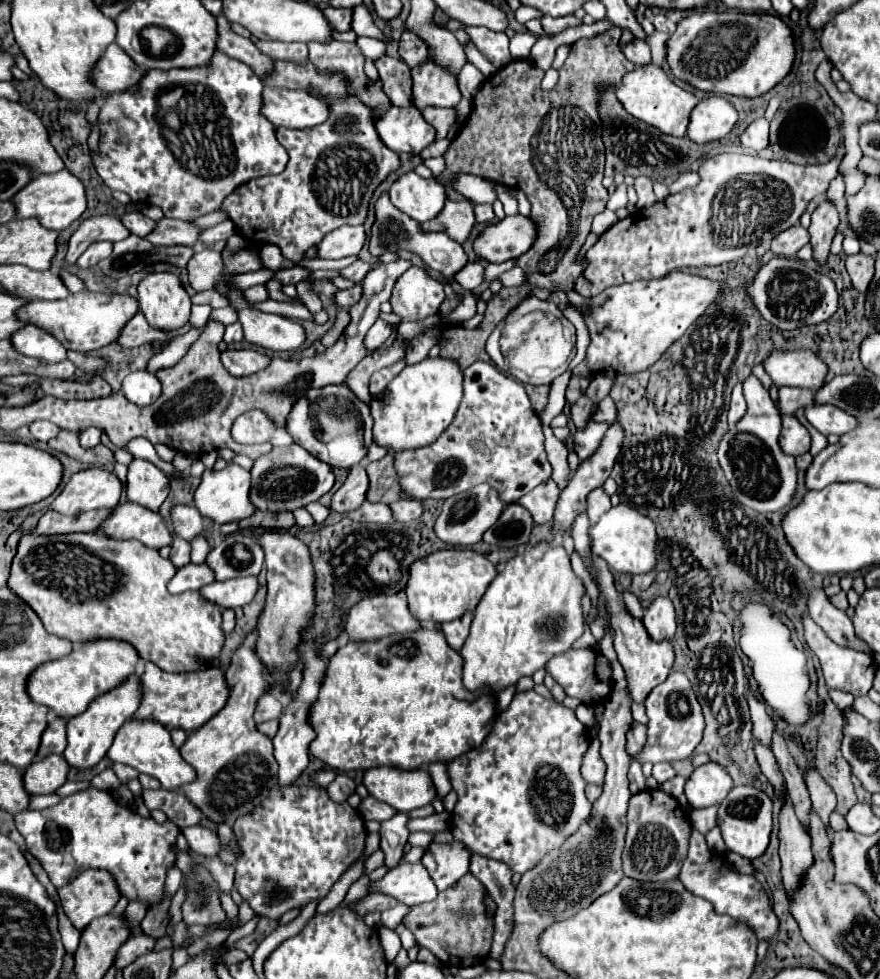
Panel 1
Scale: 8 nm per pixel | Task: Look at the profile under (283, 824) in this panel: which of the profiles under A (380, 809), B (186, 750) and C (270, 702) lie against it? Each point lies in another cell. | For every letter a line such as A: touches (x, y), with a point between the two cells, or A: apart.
A: touches (359, 814)
B: touches (254, 806)
C: apart

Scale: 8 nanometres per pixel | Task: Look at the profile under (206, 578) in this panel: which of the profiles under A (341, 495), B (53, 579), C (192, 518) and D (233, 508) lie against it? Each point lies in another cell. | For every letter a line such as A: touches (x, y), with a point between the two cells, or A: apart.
A: apart
B: touches (177, 593)
C: apart
D: apart

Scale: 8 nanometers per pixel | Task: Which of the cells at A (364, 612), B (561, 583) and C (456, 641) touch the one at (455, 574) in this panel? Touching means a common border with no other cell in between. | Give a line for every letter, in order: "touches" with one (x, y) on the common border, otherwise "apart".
A: touches (413, 613)
B: touches (486, 589)
C: touches (458, 618)

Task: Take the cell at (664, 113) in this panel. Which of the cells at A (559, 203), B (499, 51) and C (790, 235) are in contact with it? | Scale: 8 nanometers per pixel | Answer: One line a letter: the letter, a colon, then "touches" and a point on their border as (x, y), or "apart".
A: touches (624, 76)
B: apart
C: apart

